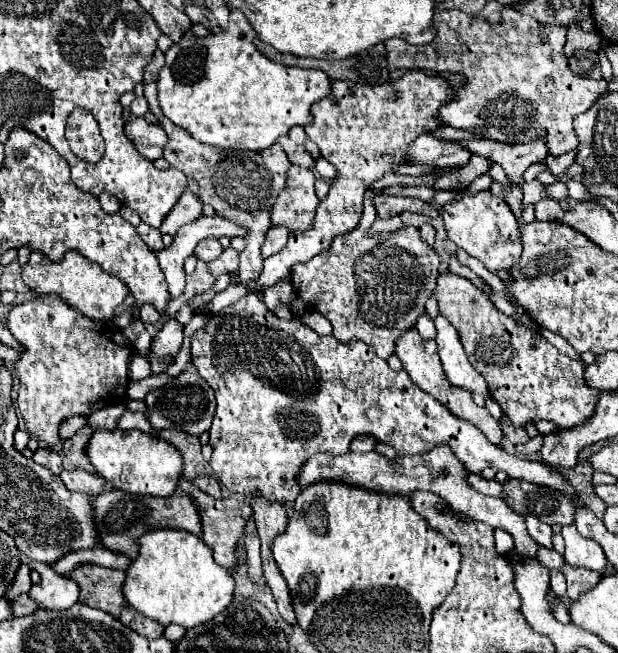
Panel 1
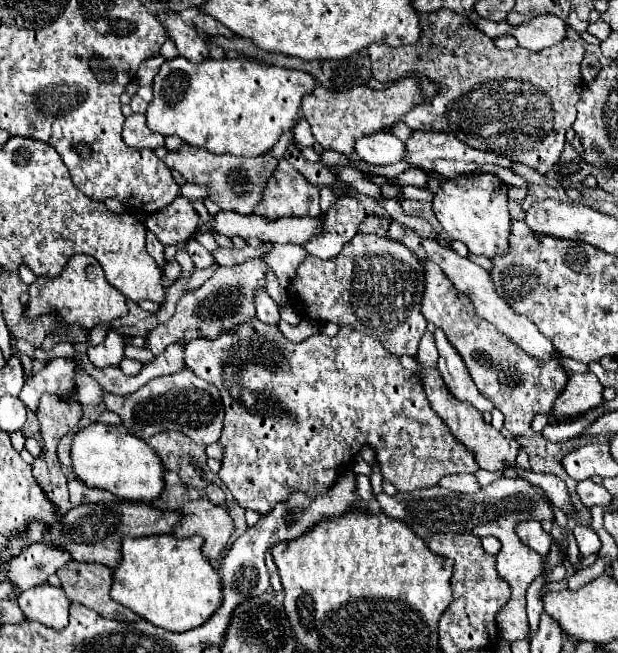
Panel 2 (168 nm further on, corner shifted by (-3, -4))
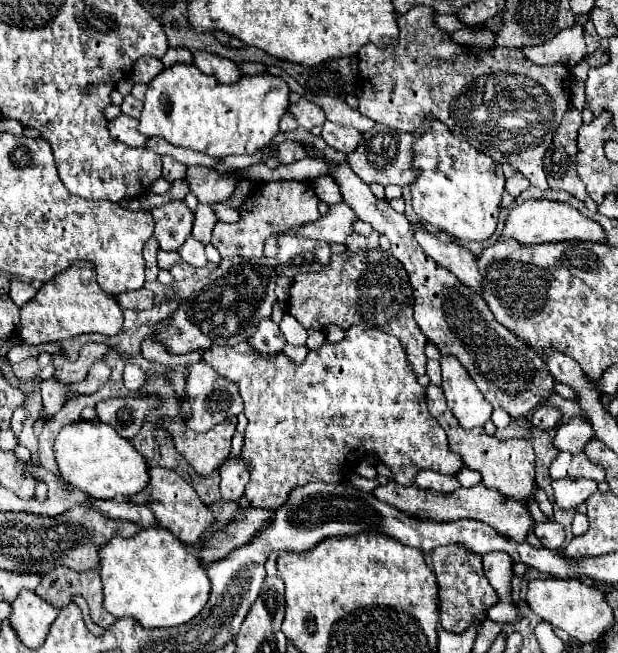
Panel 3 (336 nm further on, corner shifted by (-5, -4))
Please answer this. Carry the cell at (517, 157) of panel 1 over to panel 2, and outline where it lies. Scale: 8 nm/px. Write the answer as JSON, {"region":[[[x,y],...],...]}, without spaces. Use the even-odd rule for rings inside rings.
{"region":[[[414,132],[414,134],[410,134],[410,138],[404,144],[406,144],[406,160],[404,162],[408,162],[408,166],[418,168],[426,174],[436,172],[440,176],[446,176],[446,178],[452,176],[454,178],[462,172],[470,172],[474,168],[480,168],[482,164],[496,164],[496,166],[504,166],[504,168],[510,166],[510,160],[506,160],[504,156],[478,152],[478,150],[470,148],[468,144],[464,146],[462,142],[458,142],[458,138],[454,138],[446,132]]]}

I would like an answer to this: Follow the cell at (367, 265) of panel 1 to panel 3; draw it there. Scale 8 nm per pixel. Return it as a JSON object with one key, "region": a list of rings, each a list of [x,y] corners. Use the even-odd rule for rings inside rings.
{"region":[[[362,248],[354,254],[342,252],[330,258],[330,264],[322,266],[320,272],[298,274],[290,288],[288,312],[298,318],[304,328],[322,330],[330,324],[350,328],[354,324],[370,324],[400,340],[416,374],[426,374],[426,336],[418,328],[412,316],[414,296],[408,280],[408,272],[390,252],[380,248]]]}

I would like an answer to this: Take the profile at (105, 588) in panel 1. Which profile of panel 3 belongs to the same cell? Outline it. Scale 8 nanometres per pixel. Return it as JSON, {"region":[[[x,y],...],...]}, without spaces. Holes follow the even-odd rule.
{"region":[[[62,566],[54,568],[52,572],[44,574],[36,592],[40,592],[44,600],[52,600],[52,604],[58,604],[58,608],[64,608],[66,604],[70,604],[70,598],[74,594],[80,594],[88,602],[90,616],[96,624],[100,624],[102,628],[110,628],[116,622],[116,618],[104,610],[100,570],[76,572]]]}

